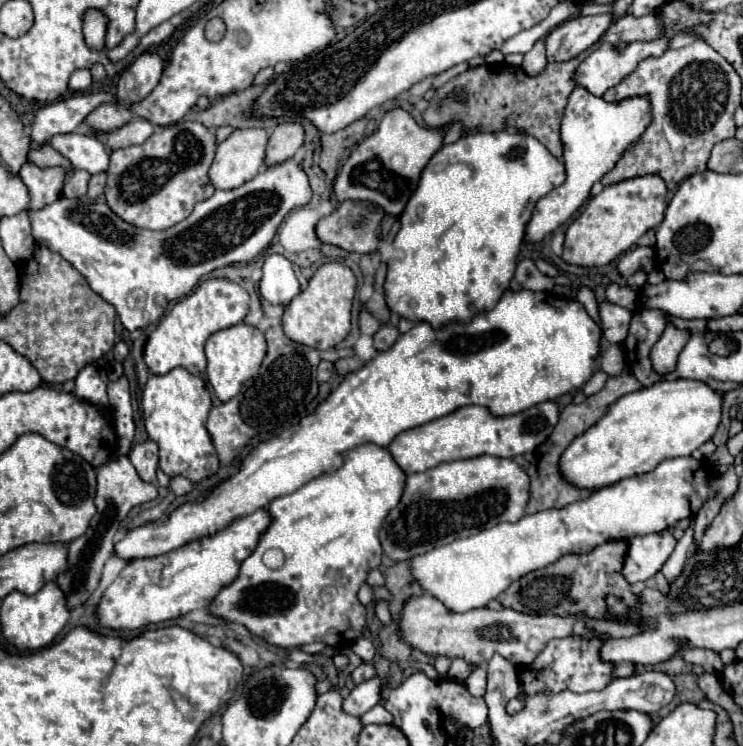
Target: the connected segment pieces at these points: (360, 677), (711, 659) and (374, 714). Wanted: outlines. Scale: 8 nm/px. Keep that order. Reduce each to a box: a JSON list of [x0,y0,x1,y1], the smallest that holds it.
[[351,663,375,685],[679,649,725,675],[359,703,393,725]]

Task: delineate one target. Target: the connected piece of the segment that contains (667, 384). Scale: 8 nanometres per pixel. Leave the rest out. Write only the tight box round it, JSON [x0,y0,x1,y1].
[559,381,719,489]

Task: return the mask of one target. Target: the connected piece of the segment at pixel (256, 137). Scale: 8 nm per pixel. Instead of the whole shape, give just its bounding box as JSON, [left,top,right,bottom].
[209,129,267,189]

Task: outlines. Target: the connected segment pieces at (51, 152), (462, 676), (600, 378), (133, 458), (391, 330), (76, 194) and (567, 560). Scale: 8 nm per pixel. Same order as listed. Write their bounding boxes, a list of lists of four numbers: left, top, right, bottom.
[[27,143,73,169],[449,659,477,683],[581,367,607,395],[129,441,157,483],[375,323,399,351],[63,169,91,199],[497,541,635,617]]

